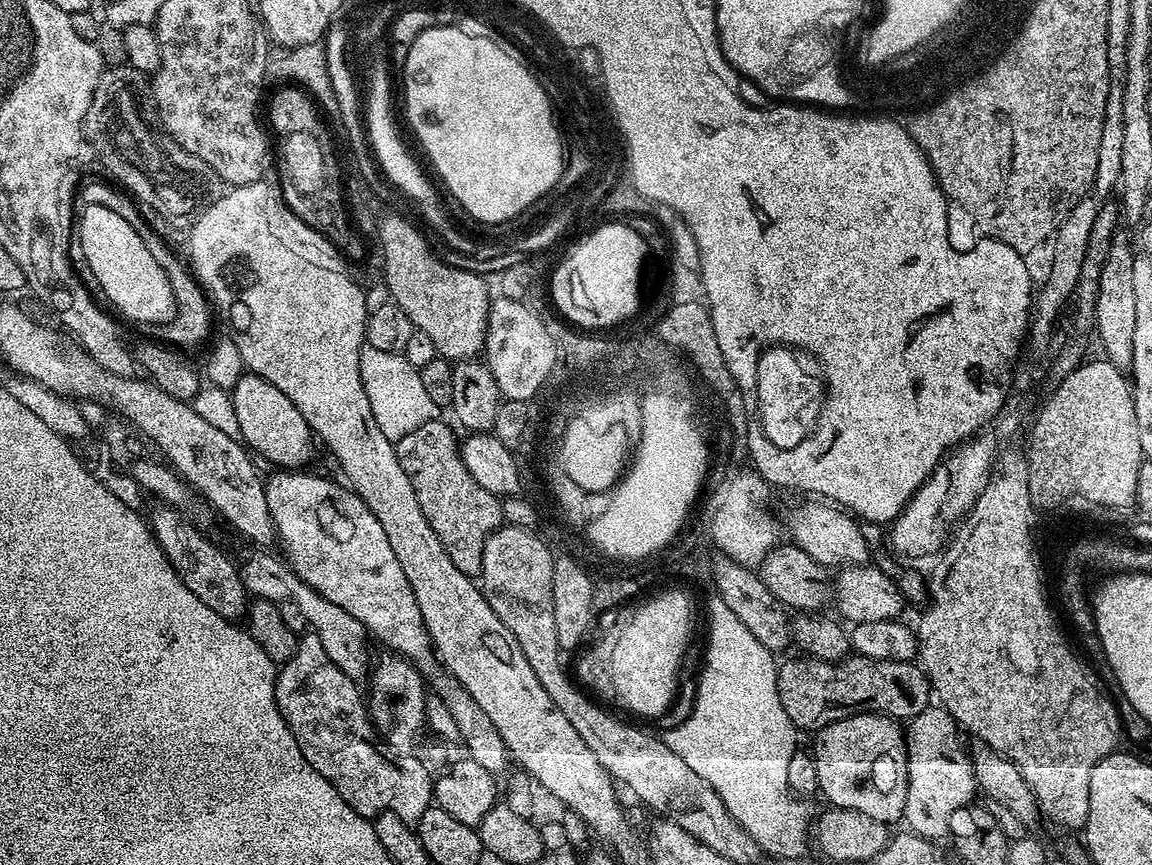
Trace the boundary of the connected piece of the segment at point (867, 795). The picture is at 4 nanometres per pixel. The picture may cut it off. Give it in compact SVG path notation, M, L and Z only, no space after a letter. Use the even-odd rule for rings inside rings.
M858 712L855 716L843 716L841 720L836 720L832 724L827 724L824 728L815 733L816 736L816 780L820 783L820 788L824 791L824 796L829 800L829 805L845 808L858 814L866 814L866 818L874 818L878 822L891 825L892 820L900 820L904 814L906 806L906 794L908 793L908 746L906 743L906 732L897 721L891 716L885 716L879 712Z

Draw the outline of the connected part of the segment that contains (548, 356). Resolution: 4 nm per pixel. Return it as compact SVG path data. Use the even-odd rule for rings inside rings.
M498 296L493 299L488 315L484 358L505 399L530 402L530 394L552 368L554 348L540 322L524 310L523 303Z

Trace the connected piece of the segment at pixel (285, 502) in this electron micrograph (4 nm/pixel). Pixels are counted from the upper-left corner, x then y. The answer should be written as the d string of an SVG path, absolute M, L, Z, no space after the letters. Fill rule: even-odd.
M308 470L273 473L264 480L266 506L276 528L275 539L284 547L283 555L292 571L306 586L318 590L322 598L330 598L334 606L342 606L346 614L354 614L369 637L377 636L388 647L385 649L410 661L424 677L427 687L440 695L450 710L460 731L459 739L468 747L467 755L494 777L503 777L509 771L510 753L502 742L502 734L498 734L498 726L490 722L486 710L474 702L466 686L441 664L424 625L422 610L418 610L414 590L398 558L394 558L394 549L390 547L390 538L386 538L386 530L382 530L382 522L378 522L366 502L343 483L335 484L324 476L311 476Z

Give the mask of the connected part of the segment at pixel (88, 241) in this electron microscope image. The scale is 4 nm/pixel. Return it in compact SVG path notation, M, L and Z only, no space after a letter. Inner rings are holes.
M87 205L83 211L78 216L81 254L94 270L94 278L98 278L98 287L105 291L109 305L136 324L159 326L170 322L176 308L170 278L150 254L142 233L106 206Z

